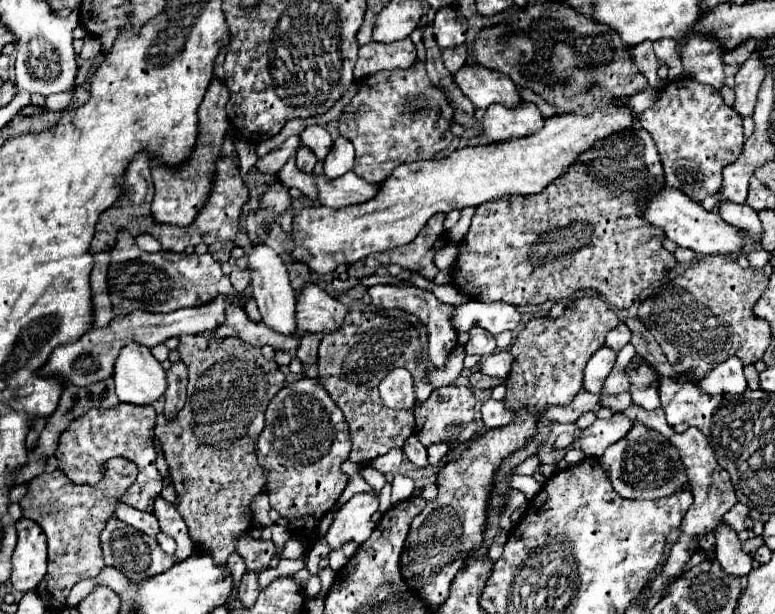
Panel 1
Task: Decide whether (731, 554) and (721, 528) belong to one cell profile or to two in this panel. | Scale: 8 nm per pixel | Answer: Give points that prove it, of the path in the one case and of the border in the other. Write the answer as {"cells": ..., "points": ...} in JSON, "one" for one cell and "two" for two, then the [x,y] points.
{"cells":"one","points":[[723,541]]}

